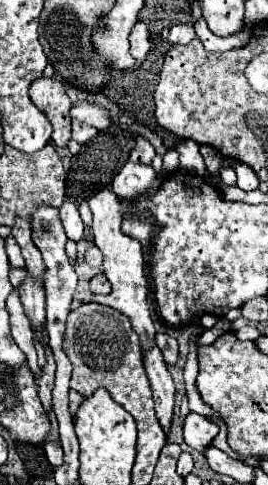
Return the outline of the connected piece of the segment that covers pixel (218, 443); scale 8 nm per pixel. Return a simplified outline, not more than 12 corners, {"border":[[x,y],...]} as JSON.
{"border":[[207,416],[218,424],[219,432],[212,444],[234,459],[240,459],[227,442],[225,423],[216,416]]}

